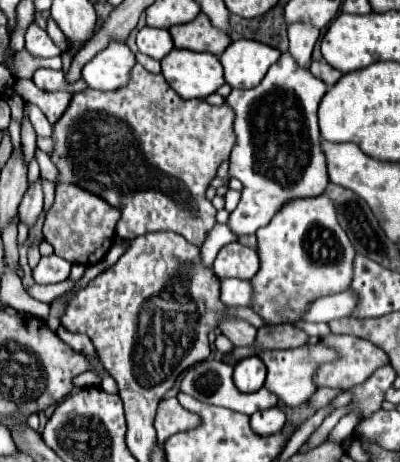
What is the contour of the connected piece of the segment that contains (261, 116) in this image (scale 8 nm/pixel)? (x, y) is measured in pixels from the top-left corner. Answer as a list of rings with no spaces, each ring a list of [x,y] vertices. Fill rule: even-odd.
[[[284,53],[284,55],[280,57],[280,61],[274,63],[274,65],[268,69],[266,77],[260,81],[258,87],[254,87],[254,89],[232,89],[232,93],[226,97],[228,105],[232,105],[232,109],[236,111],[236,141],[238,141],[236,147],[232,149],[232,155],[230,155],[230,175],[236,177],[236,179],[240,179],[242,185],[244,185],[244,189],[242,189],[242,199],[240,199],[238,207],[230,213],[230,219],[228,219],[228,227],[232,229],[232,233],[234,233],[236,237],[254,235],[260,227],[264,227],[264,225],[274,217],[274,213],[276,213],[288,199],[294,199],[294,197],[316,197],[316,195],[324,193],[324,189],[326,189],[326,185],[328,185],[328,175],[326,175],[326,161],[324,161],[324,155],[322,155],[322,151],[320,151],[318,103],[322,101],[326,89],[328,89],[328,87],[326,87],[320,79],[316,79],[312,73],[308,73],[308,69],[296,67],[294,59],[292,59],[288,53]]]

